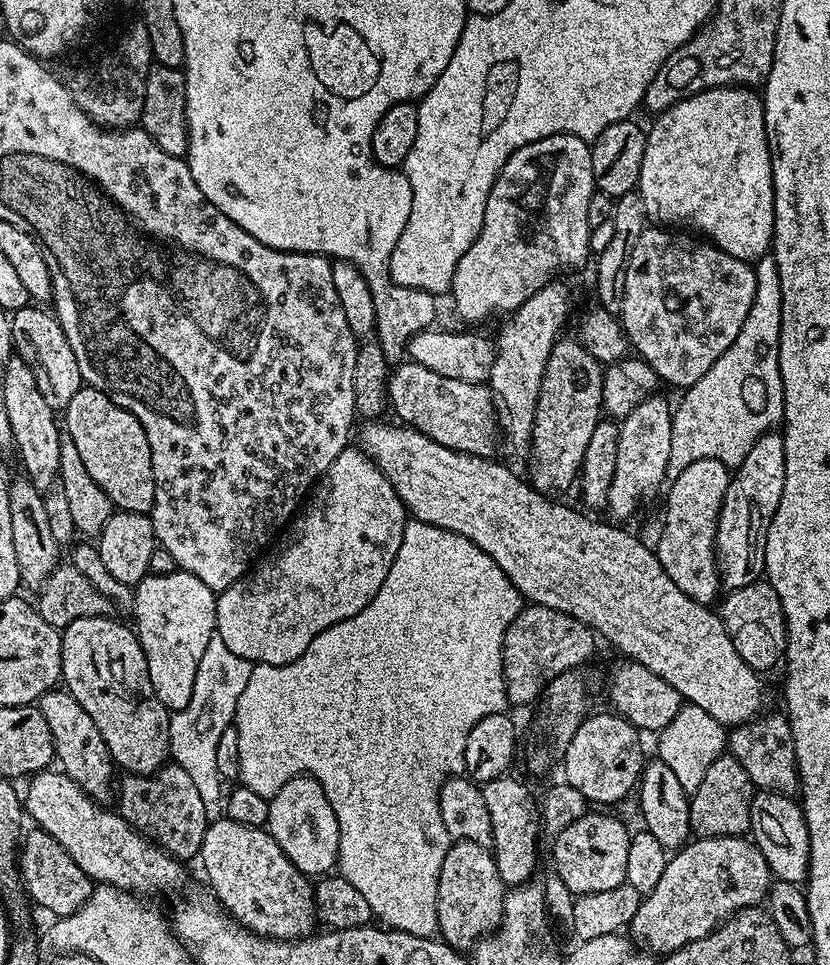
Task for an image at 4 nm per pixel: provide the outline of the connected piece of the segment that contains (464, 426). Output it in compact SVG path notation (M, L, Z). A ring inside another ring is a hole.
M400 362L391 369L388 377L388 402L391 411L396 411L395 419L409 428L417 428L426 438L446 446L450 450L465 452L471 456L491 457L496 448L498 436L498 404L491 391L483 383L471 384L458 378L442 378L434 370L411 362Z

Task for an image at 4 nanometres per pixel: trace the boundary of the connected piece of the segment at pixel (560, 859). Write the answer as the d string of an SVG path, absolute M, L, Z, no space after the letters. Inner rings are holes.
M588 810L576 822L566 826L554 837L556 844L552 848L552 856L556 859L556 872L560 880L572 891L572 894L594 894L598 890L614 890L614 886L626 881L626 854L630 854L630 828L627 828L616 816L607 816L604 810Z

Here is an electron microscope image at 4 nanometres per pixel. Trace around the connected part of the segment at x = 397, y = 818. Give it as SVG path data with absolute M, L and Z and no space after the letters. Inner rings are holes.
M409 519L404 526L402 546L398 546L398 554L394 554L390 574L386 574L386 582L382 582L372 601L358 610L358 614L322 630L322 634L318 634L318 638L314 638L314 642L310 642L310 646L306 646L304 653L294 662L253 664L246 690L238 698L234 727L238 730L239 783L254 790L254 794L271 798L278 794L278 790L282 790L282 786L286 786L286 782L290 782L290 778L313 776L322 790L326 790L326 798L334 810L334 818L338 818L340 841L336 863L339 875L344 876L366 898L373 917L393 932L415 936L437 935L438 874L442 870L442 858L446 858L450 843L446 825L442 823L440 788L448 777L459 776L464 772L466 738L470 738L470 730L474 730L474 726L478 726L482 718L490 718L490 714L498 714L509 707L502 666L502 646L506 630L510 622L514 622L521 607L520 593L516 591L510 578L502 574L498 562L494 562L490 554L456 532L430 526L421 520Z

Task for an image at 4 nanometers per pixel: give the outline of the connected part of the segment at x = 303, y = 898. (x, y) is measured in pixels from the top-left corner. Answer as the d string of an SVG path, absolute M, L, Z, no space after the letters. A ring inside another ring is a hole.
M227 818L209 823L198 860L204 863L204 872L208 875L206 884L212 895L243 928L249 928L260 936L269 936L272 940L293 941L313 935L315 928L312 927L318 924L313 881L300 872L286 854L282 854L282 846L278 846L264 828L242 826L242 822Z

